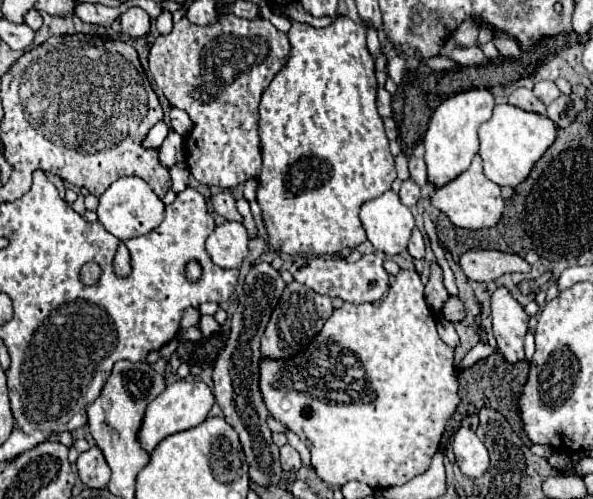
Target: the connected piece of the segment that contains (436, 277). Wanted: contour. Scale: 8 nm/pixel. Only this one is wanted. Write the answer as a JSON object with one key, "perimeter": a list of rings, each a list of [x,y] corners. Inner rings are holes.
{"perimeter":[[[432,264],[430,266],[430,280],[426,284],[426,302],[428,302],[428,308],[432,312],[442,312],[444,310],[444,304],[448,302],[448,292],[442,284],[442,268]]]}

